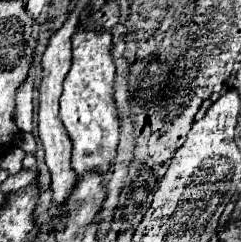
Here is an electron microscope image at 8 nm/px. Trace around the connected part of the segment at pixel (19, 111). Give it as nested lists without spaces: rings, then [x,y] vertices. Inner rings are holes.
[[[26,80],[16,94],[16,124],[22,132],[32,132],[32,82]]]

